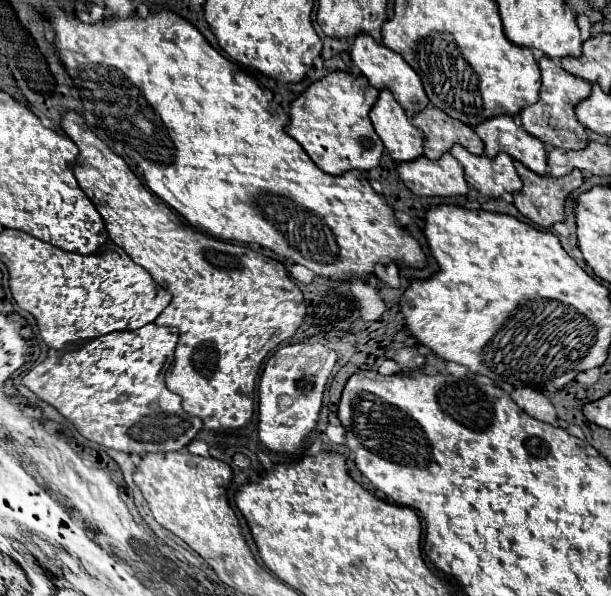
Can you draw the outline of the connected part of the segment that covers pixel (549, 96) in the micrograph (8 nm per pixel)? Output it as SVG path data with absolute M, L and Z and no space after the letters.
M545 56L539 60L539 68L541 68L541 80L543 80L539 102L533 106L527 106L521 112L519 118L523 122L523 128L553 148L583 150L589 144L589 134L587 134L587 128L583 124L579 124L579 120L575 116L575 106L585 96L591 94L591 84L569 74L567 70L563 70L563 66L559 62L549 60Z

